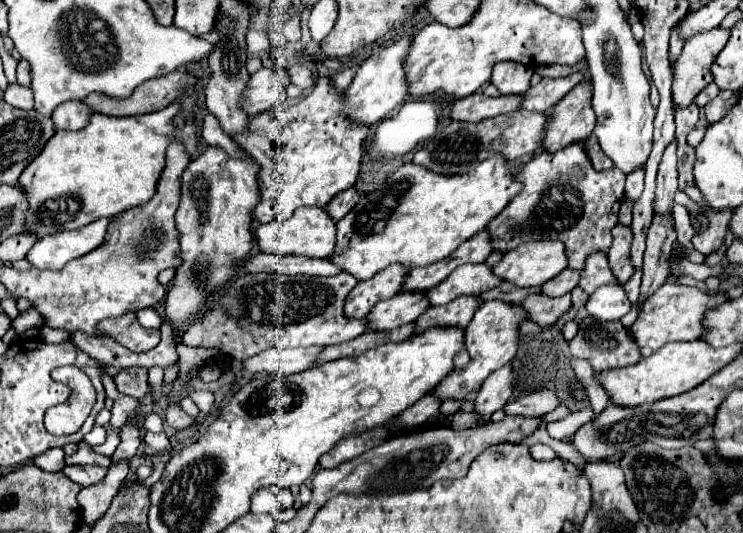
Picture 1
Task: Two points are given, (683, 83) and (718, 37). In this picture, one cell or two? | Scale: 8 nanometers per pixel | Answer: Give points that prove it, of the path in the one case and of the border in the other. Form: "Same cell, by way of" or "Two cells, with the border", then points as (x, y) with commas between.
Same cell, by way of (691, 54)

